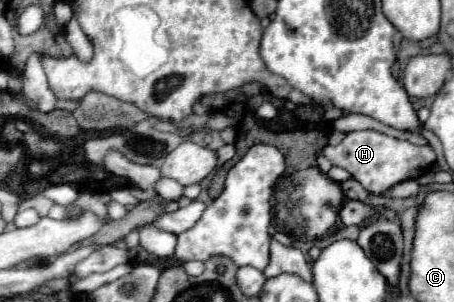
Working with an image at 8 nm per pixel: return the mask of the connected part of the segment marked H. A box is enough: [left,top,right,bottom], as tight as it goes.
[322,130,436,196]

